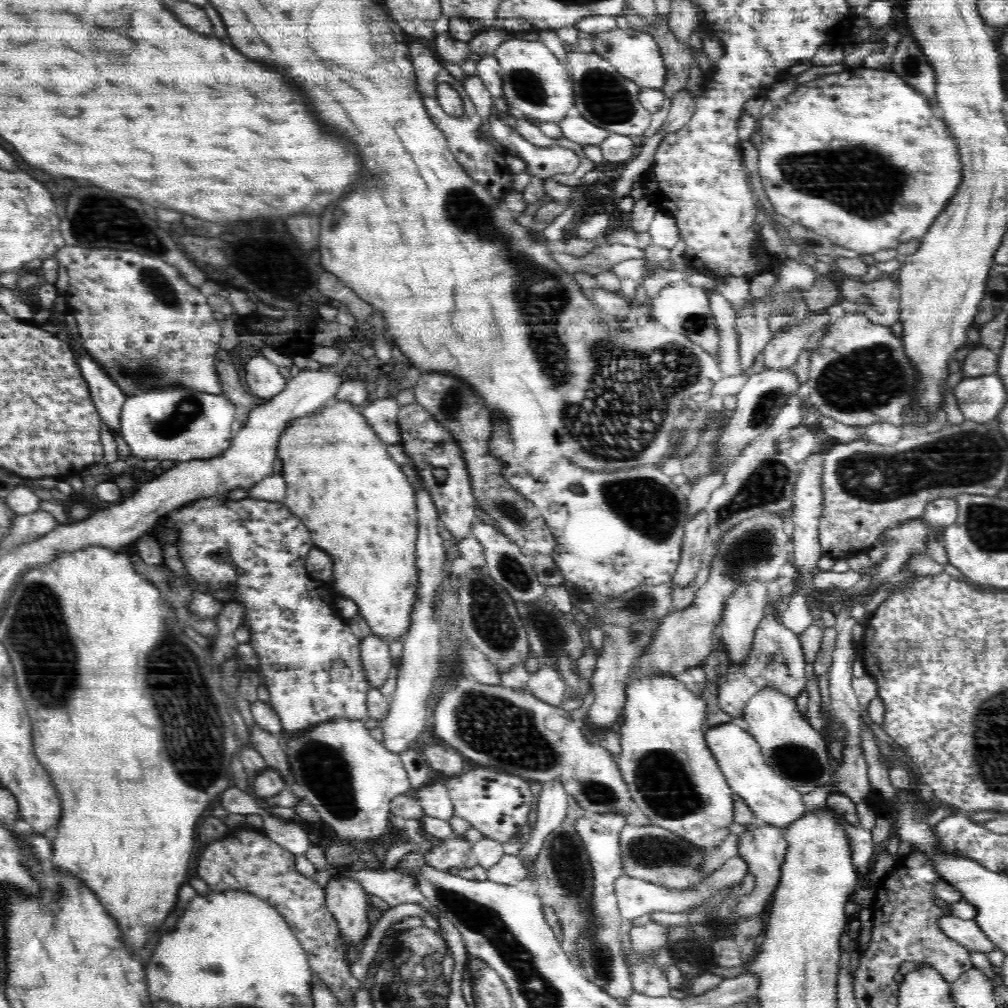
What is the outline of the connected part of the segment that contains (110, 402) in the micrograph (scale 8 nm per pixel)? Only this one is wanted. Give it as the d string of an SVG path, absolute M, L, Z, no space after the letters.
M83 352L79 357L79 369L90 387L90 395L96 412L112 434L120 434L120 416L128 397L105 371Z

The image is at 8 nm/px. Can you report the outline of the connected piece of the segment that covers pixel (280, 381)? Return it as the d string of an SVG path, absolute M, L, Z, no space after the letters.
M262 354L248 360L244 380L247 389L263 399L274 398L282 393L288 382L278 371L278 366Z

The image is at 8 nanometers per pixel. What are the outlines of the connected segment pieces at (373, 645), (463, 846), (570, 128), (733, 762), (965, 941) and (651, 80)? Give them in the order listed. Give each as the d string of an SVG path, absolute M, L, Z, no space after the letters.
M372 635L359 644L365 678L368 679L369 687L379 690L388 680L388 674L393 666L389 646L388 641L382 641Z
M454 838L444 841L440 846L433 845L429 851L422 852L423 860L428 866L444 872L450 868L464 869L472 864L472 842Z
M581 114L578 116L566 116L562 121L557 122L558 127L562 129L564 138L568 138L577 144L600 145L612 132L599 128L592 124Z
M730 721L706 728L705 734L708 747L711 748L725 779L733 792L740 795L752 809L756 821L786 829L807 813L801 791L768 766L756 739L747 730Z
M947 914L939 921L940 929L956 942L967 946L970 950L976 952L992 952L997 950L994 944L986 933L978 927L978 923L974 919L962 920L952 914Z
M617 27L610 32L598 32L592 35L594 35L594 38L590 38L592 52L610 62L622 76L634 81L641 88L663 88L666 80L666 65L660 45L651 34Z

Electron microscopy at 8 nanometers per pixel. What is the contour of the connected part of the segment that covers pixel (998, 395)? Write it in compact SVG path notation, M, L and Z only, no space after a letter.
M998 373L963 377L953 389L958 407L965 419L988 422L996 418L1007 401L1007 390Z

